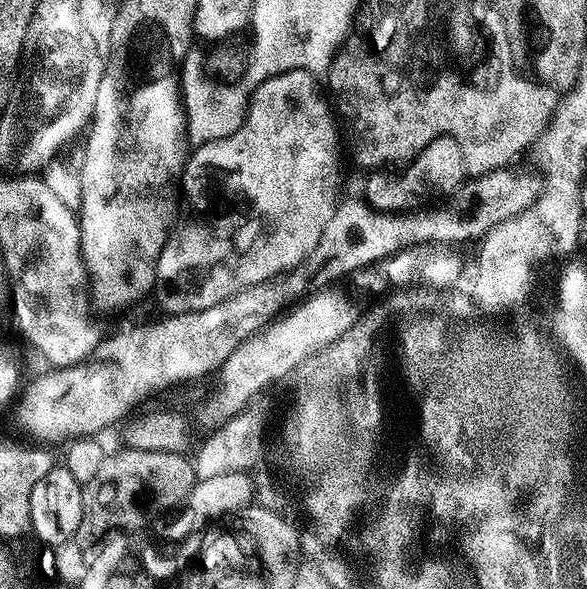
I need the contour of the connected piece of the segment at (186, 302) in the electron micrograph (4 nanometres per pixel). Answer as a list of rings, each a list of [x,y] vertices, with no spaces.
[[[296,69],[262,81],[251,91],[244,120],[232,134],[191,149],[190,155],[184,161],[184,171],[178,177],[178,211],[174,217],[174,227],[162,246],[162,254],[158,254],[156,278],[150,284],[153,294],[156,295],[156,304],[162,310],[161,313],[180,315],[183,312],[206,310],[207,307],[221,302],[224,298],[230,298],[247,287],[277,279],[302,265],[319,244],[322,230],[325,229],[326,222],[330,221],[330,216],[334,214],[338,205],[336,195],[340,192],[340,148],[336,145],[336,124],[332,121],[333,109],[330,104],[328,109],[316,80],[317,77],[313,73],[305,69]]]

